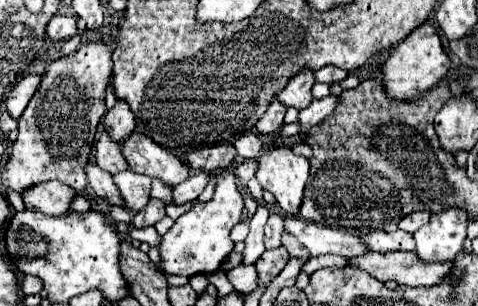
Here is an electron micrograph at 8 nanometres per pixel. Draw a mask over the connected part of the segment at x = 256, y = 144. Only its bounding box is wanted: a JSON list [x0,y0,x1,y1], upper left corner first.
[234,132,262,160]

